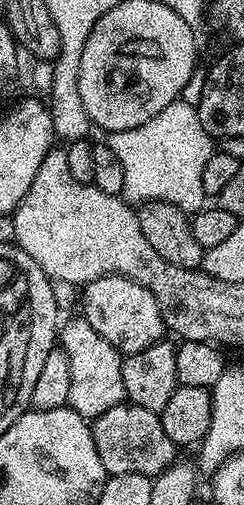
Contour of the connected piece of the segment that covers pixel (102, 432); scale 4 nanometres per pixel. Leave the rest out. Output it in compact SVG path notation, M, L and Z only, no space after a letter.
M124 402L116 404L93 419L91 426L94 446L98 446L98 458L102 458L102 466L108 476L137 472L154 478L159 472L165 472L171 464L177 463L177 444L166 438L159 415L142 410L142 406Z

